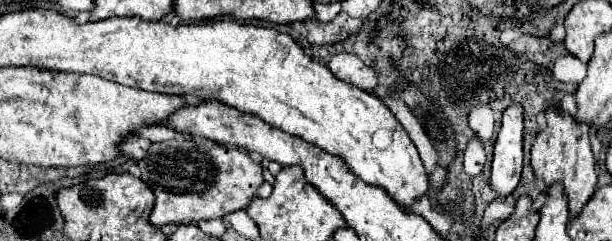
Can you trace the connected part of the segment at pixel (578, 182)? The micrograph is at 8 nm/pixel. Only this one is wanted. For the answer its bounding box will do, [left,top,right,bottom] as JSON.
[532,107,596,215]

